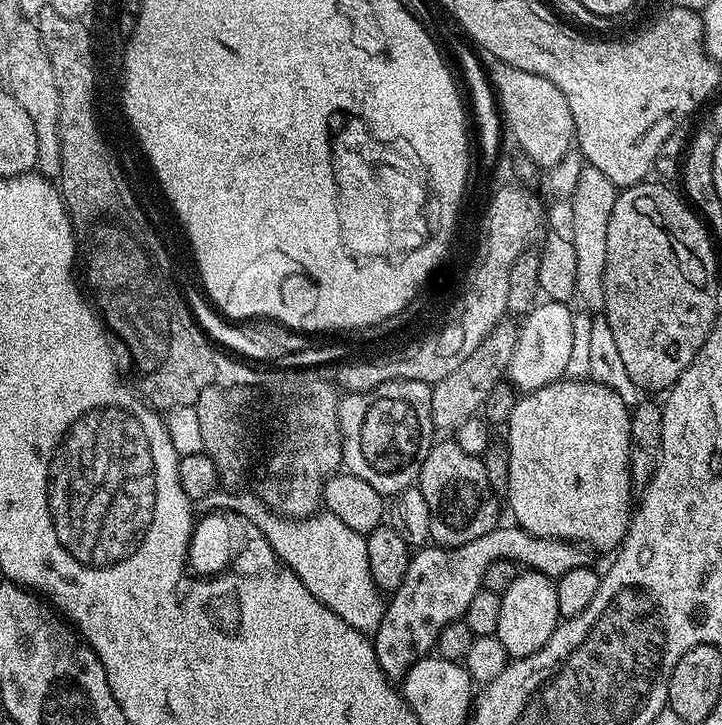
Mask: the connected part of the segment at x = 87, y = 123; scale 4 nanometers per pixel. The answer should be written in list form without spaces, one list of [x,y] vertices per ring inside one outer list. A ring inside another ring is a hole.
[[[45,14],[43,21],[48,26],[46,37],[50,42],[52,62],[56,76],[59,77],[60,93],[63,95],[58,191],[68,210],[72,235],[76,238],[76,250],[82,264],[84,260],[84,272],[88,275],[89,286],[92,287],[91,299],[111,335],[115,339],[117,336],[128,347],[128,352],[136,363],[136,372],[140,375],[139,391],[143,399],[164,414],[178,406],[193,406],[196,392],[204,387],[212,376],[213,356],[208,350],[212,342],[196,320],[193,309],[188,309],[188,304],[172,277],[172,260],[168,257],[168,248],[160,241],[159,234],[152,229],[147,214],[140,209],[136,192],[128,181],[131,179],[118,166],[113,166],[112,160],[108,160],[108,152],[104,152],[104,144],[100,144],[100,139],[97,139],[95,129],[92,128],[92,116],[89,116],[92,69],[89,63],[88,38],[84,29],[51,14]]]

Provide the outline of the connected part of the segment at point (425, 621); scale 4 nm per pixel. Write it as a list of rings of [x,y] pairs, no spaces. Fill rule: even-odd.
[[[497,526],[482,534],[482,538],[474,538],[474,542],[462,546],[424,546],[411,553],[406,578],[402,578],[395,592],[387,597],[382,622],[371,637],[378,666],[382,666],[388,680],[402,682],[414,662],[435,649],[440,631],[464,617],[470,598],[478,594],[484,574],[494,562],[510,560],[517,566],[553,578],[566,574],[566,570],[589,567],[587,547],[568,540],[535,536],[519,526],[511,527]]]

